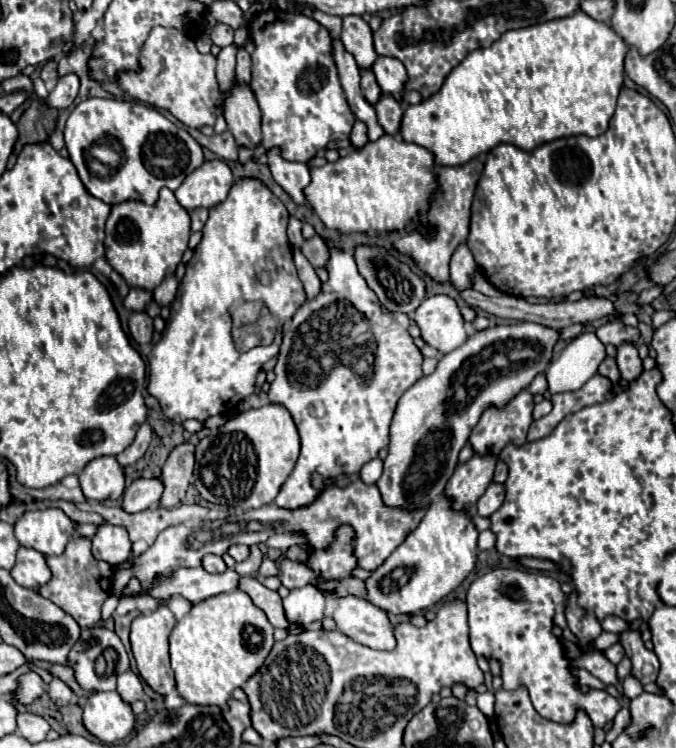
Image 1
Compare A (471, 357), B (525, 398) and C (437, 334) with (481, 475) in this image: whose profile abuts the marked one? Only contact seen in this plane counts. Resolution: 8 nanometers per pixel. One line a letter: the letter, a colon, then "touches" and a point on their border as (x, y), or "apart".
A: touches (449, 479)
B: touches (486, 451)
C: apart

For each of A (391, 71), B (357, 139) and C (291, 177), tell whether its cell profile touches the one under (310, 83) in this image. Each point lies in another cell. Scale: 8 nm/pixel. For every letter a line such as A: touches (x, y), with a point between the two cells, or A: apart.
A: apart
B: touches (351, 128)
C: touches (283, 156)

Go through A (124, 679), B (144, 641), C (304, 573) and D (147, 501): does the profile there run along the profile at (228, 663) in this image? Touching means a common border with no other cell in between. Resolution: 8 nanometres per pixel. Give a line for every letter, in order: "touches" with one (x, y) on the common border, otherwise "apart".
A: apart
B: touches (169, 656)
C: apart
D: apart

